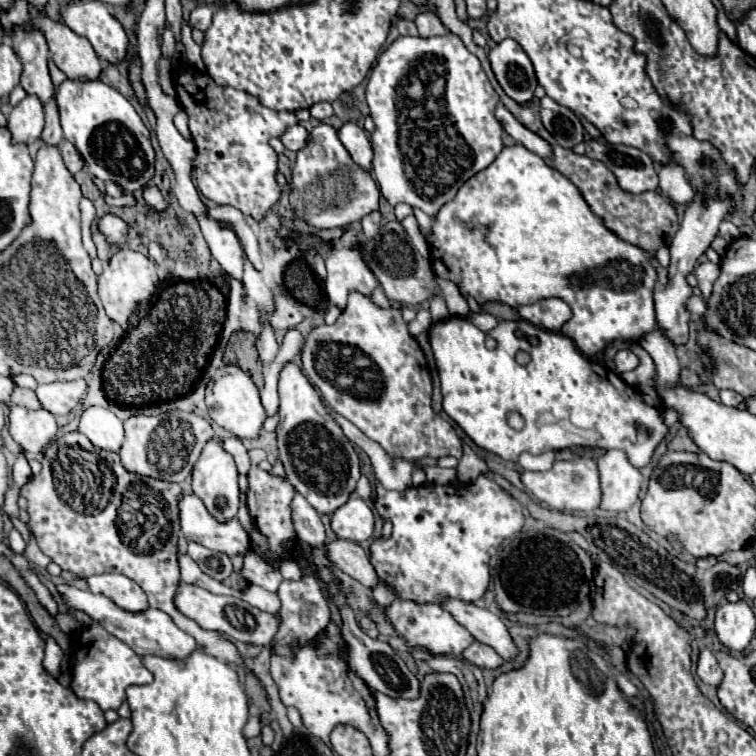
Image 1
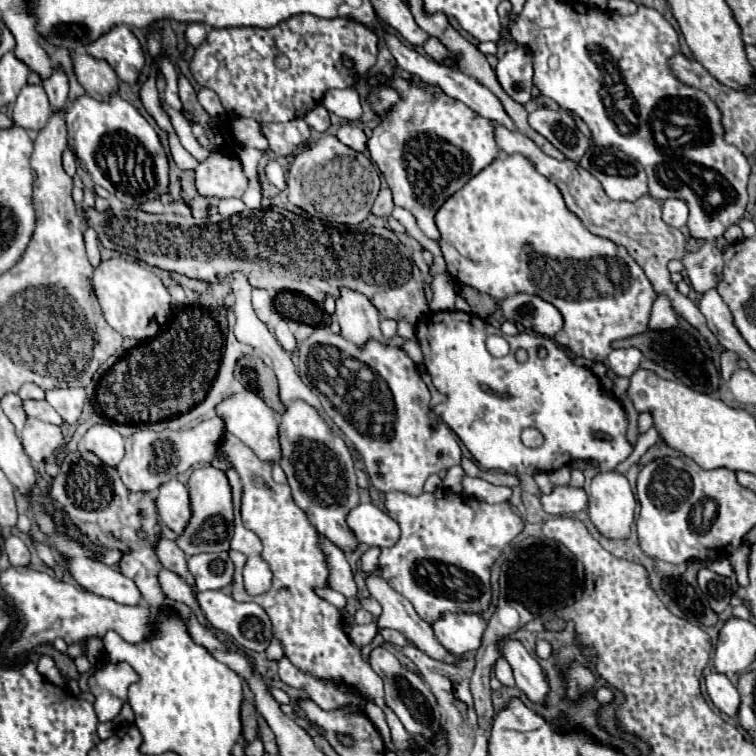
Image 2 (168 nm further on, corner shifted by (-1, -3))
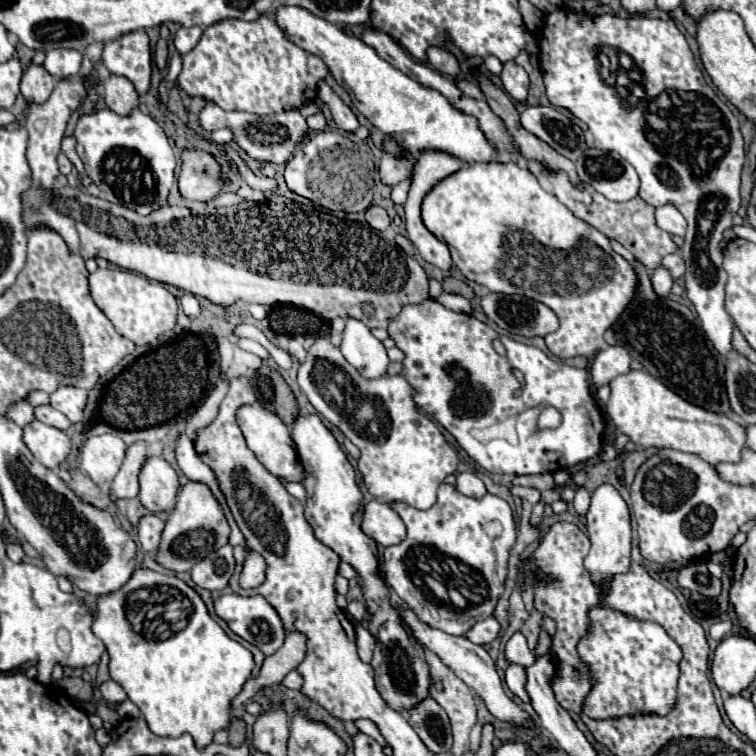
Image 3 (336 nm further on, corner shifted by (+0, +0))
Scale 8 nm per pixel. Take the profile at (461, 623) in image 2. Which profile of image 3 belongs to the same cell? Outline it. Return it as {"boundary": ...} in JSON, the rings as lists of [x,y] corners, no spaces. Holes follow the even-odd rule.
{"boundary":[[[486,617],[486,619],[480,619],[468,633],[466,637],[476,643],[476,645],[484,645],[484,643],[490,643],[498,637],[500,633],[500,623],[496,621],[496,617]]]}

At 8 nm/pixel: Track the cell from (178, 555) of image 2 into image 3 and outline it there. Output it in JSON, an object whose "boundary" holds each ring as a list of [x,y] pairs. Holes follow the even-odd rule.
{"boundary":[[[144,515],[138,521],[138,539],[140,545],[146,553],[156,553],[158,551],[158,543],[160,543],[160,535],[164,529],[164,521],[158,515]]]}

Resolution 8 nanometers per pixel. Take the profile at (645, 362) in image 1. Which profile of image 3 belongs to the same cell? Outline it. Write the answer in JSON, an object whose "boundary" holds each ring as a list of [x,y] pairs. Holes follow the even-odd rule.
{"boundary":[[[628,371],[614,377],[610,383],[610,399],[606,403],[606,413],[616,425],[616,429],[630,437],[638,447],[656,447],[656,449],[676,449],[700,455],[706,463],[718,465],[724,461],[740,461],[740,451],[746,445],[744,427],[734,419],[718,413],[710,413],[702,407],[696,407],[646,371]]]}

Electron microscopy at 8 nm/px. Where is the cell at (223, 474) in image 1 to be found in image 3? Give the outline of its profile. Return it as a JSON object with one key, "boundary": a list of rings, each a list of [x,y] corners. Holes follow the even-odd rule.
{"boundary":[[[186,483],[178,495],[178,501],[172,509],[172,513],[166,519],[166,527],[162,531],[162,541],[158,547],[158,553],[154,555],[154,561],[162,565],[164,569],[184,573],[190,571],[198,561],[214,553],[214,549],[220,549],[228,543],[230,527],[222,513],[222,507],[210,493],[210,489],[202,483]]]}

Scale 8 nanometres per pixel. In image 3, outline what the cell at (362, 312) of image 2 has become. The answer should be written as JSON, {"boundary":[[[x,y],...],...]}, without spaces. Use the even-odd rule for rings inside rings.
{"boundary":[[[346,319],[346,329],[340,345],[342,355],[362,377],[378,379],[388,369],[388,355],[384,345],[370,333],[370,329],[356,319]]]}

